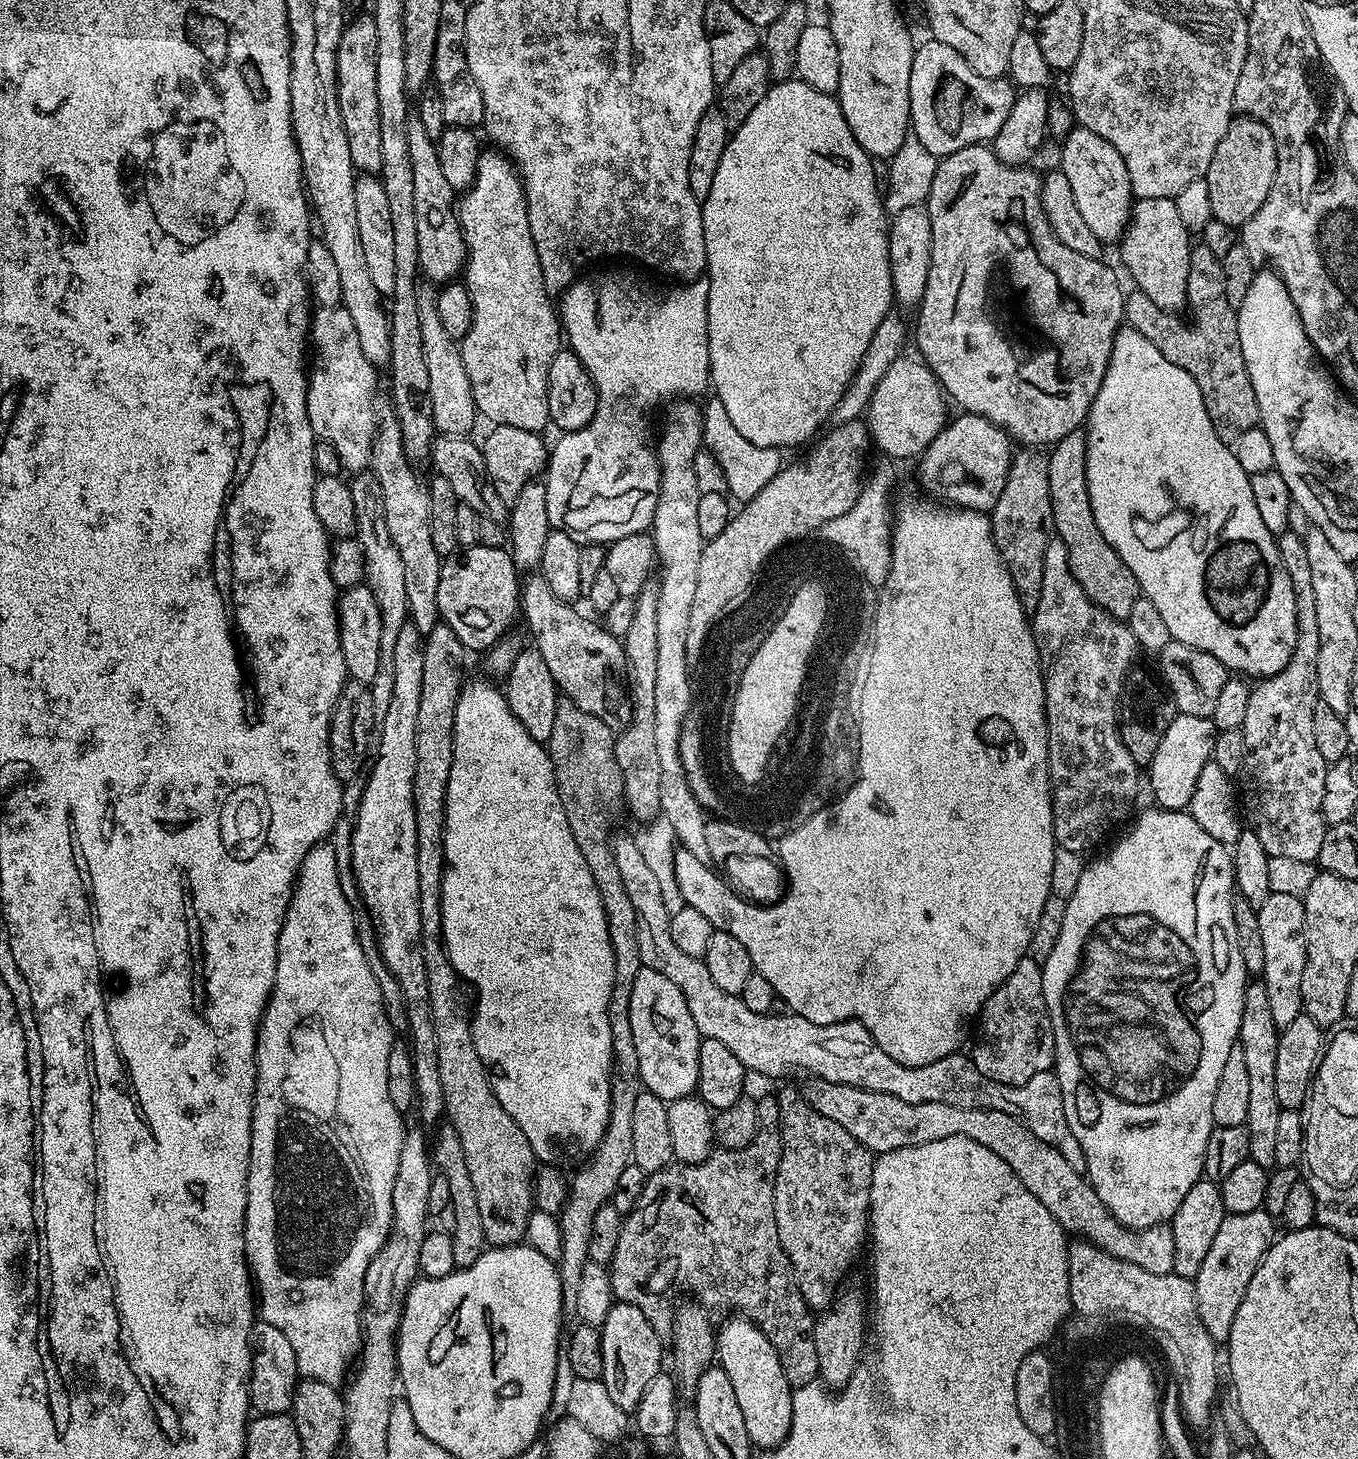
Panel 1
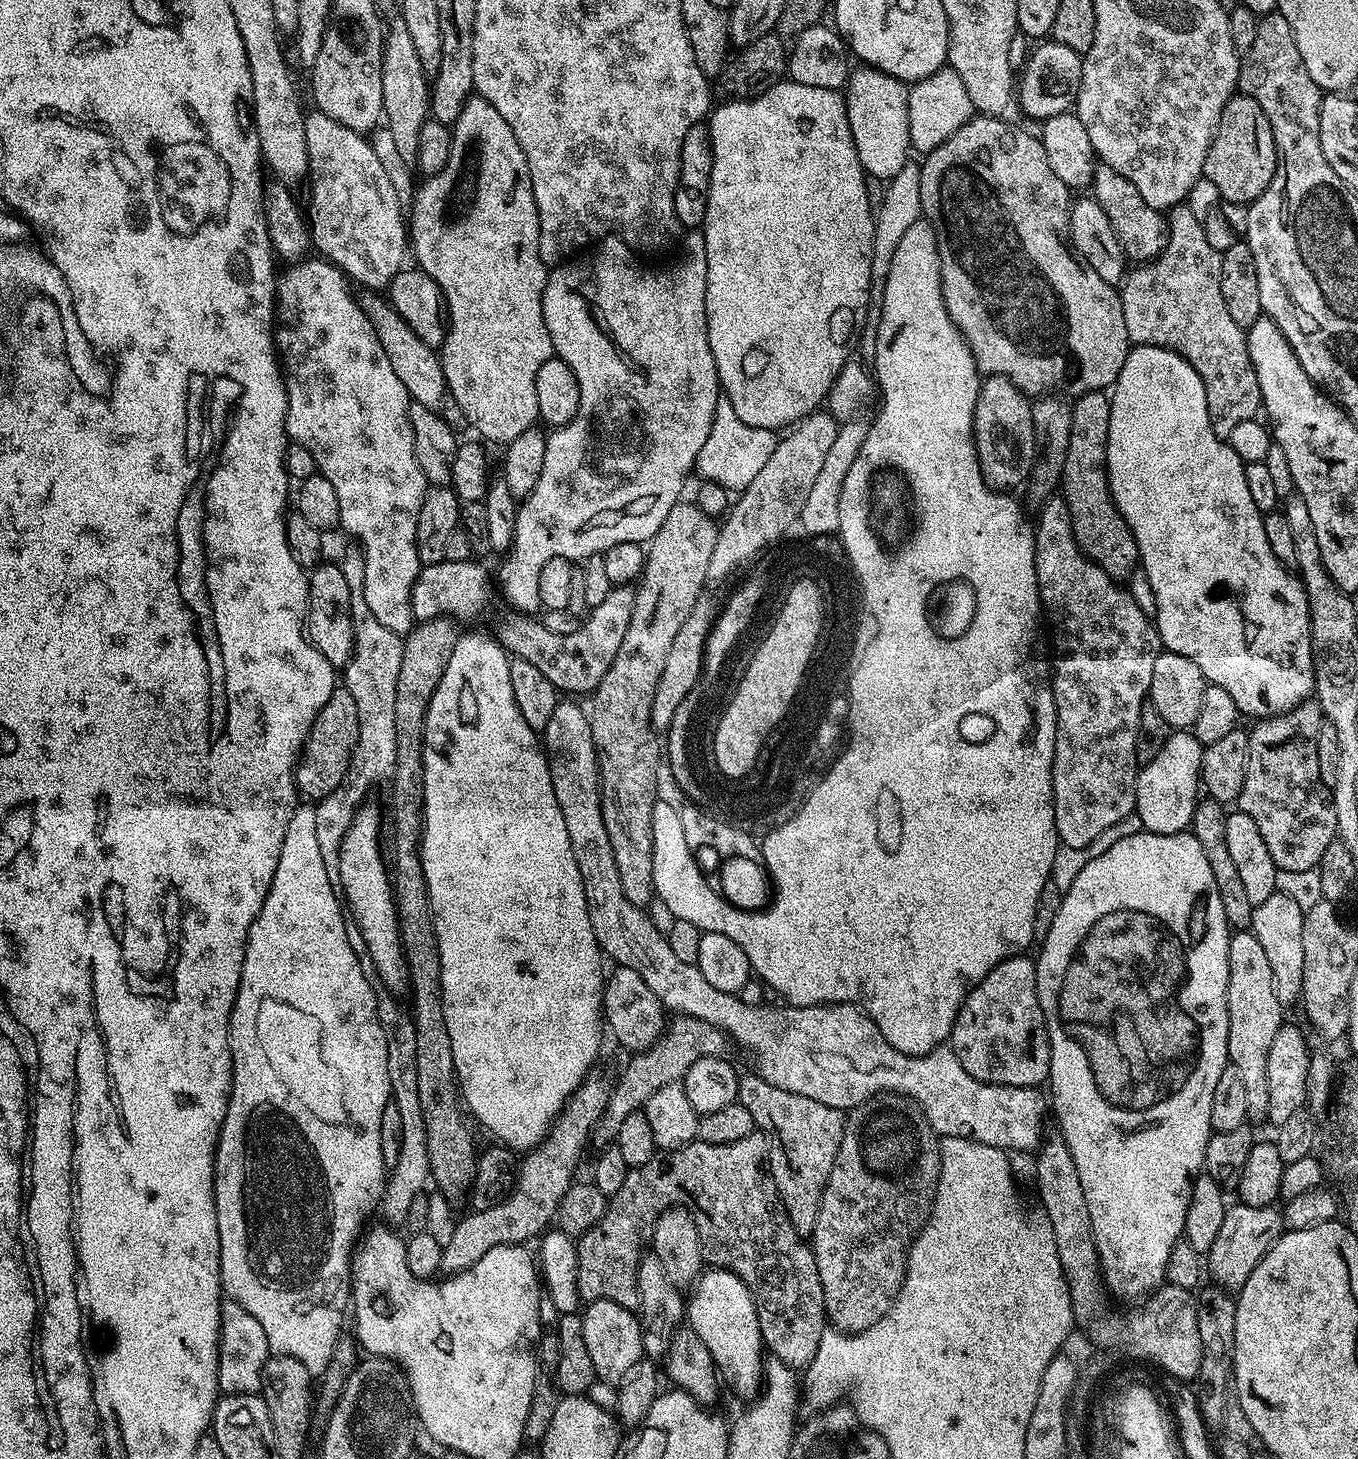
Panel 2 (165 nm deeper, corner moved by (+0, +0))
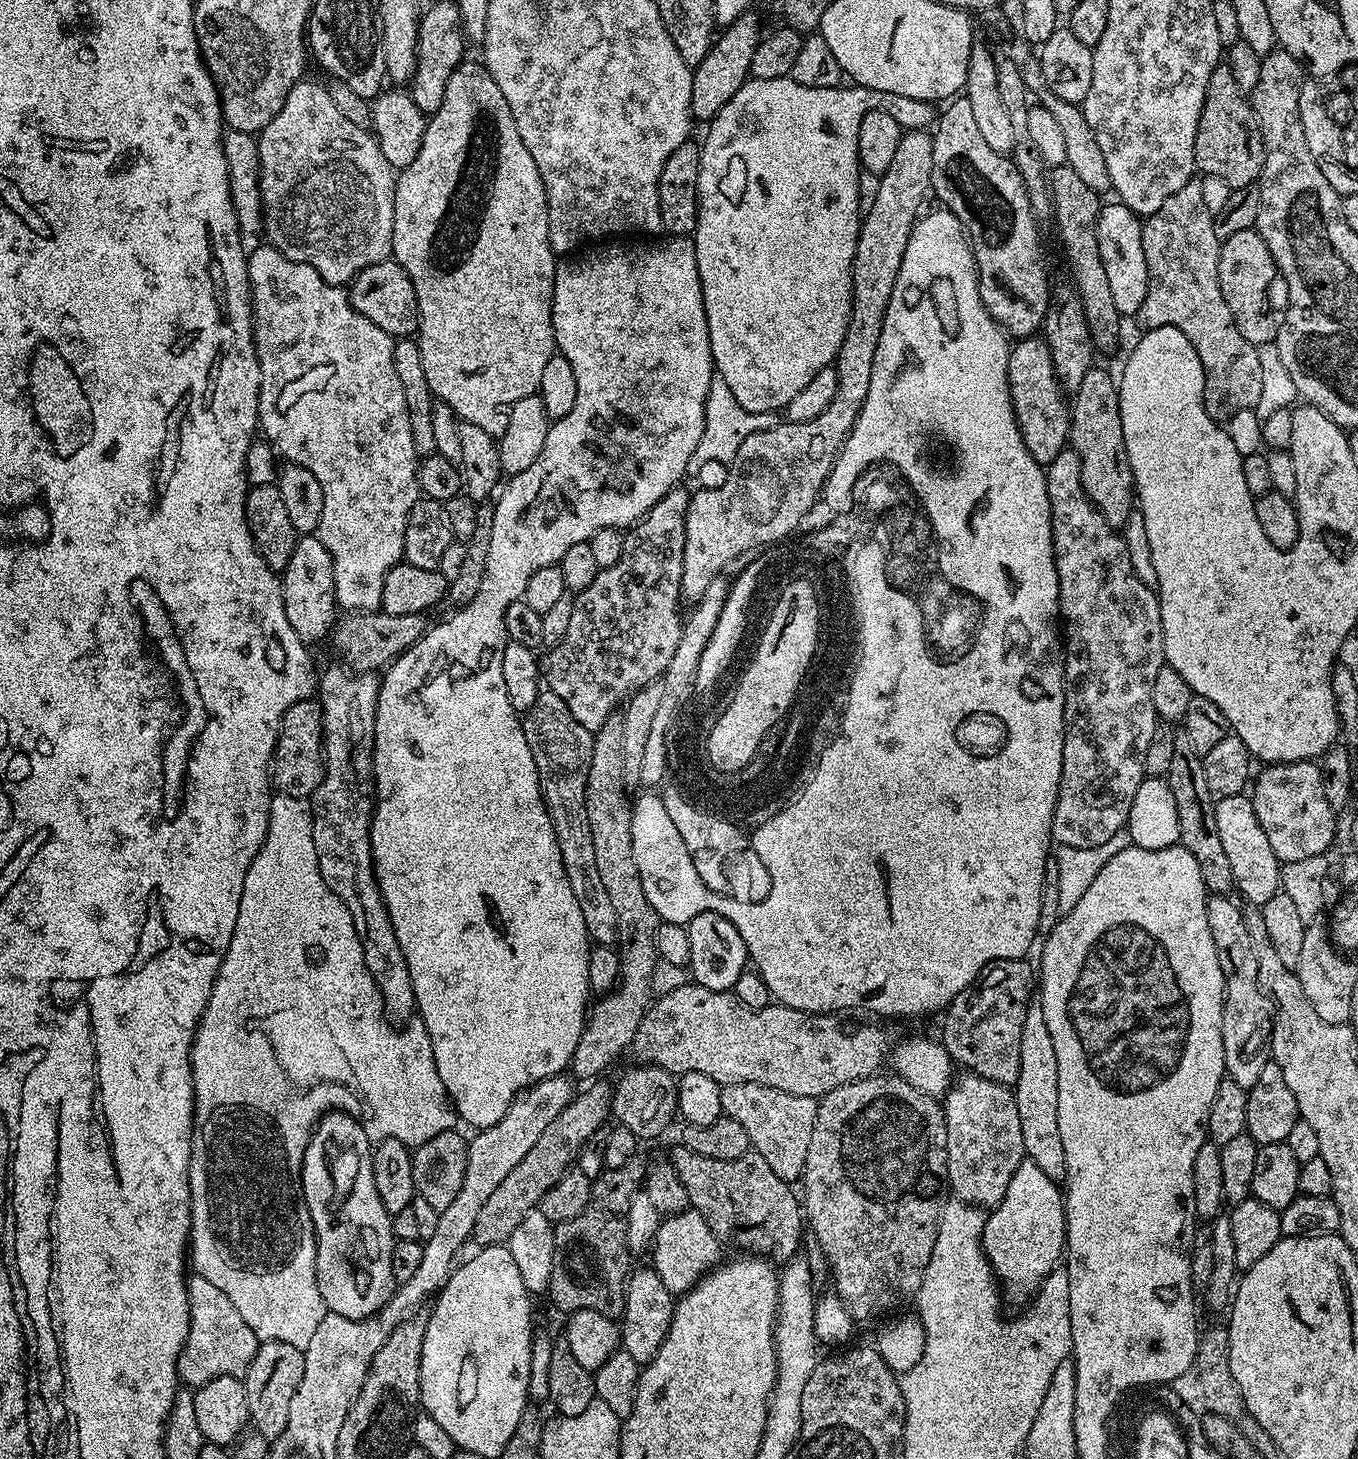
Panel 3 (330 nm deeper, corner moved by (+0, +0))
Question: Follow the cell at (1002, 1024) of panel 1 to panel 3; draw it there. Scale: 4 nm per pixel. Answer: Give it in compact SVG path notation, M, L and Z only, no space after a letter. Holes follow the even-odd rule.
M1000 958L991 966L977 975L976 979L962 988L957 996L953 996L951 1004L947 1005L948 1017L944 1020L944 1049L957 1065L965 1064L969 1073L985 1076L999 1084L1015 1085L1020 1069L1019 1055L1013 1049L1020 1043L1024 1015L1028 1012L1030 997L1028 991L1034 988L1034 968L1027 964L1024 958Z

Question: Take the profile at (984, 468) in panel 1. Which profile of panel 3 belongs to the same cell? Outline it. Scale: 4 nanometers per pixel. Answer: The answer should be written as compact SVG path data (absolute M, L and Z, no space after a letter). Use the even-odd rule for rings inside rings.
M1039 335L1027 336L1017 339L1011 345L1008 354L1008 394L1010 411L1016 416L1018 435L1024 439L1027 452L1042 466L1054 462L1054 458L1058 458L1058 454L1070 440L1070 404L1056 380L1056 371L1054 362L1050 358L1047 339Z

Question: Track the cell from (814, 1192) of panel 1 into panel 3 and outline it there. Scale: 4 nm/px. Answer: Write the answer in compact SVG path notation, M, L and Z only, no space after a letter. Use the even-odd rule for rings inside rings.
M758 1082L725 1084L720 1093L724 1115L734 1118L734 1122L742 1122L742 1130L746 1130L755 1155L766 1158L766 1162L770 1162L770 1170L774 1170L778 1178L799 1181L804 1174L814 1122L818 1118L817 1097L786 1094L786 1090L774 1090L774 1086L762 1086Z

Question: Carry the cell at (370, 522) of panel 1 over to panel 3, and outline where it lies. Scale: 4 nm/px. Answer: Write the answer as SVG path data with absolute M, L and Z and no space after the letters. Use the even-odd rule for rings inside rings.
M348 666L341 667L326 669L318 680L318 699L324 710L324 781L318 786L318 790L312 792L310 797L312 825L314 826L314 850L318 854L318 866L322 870L322 878L326 882L326 886L330 886L330 890L334 890L334 894L338 894L338 898L342 898L342 902L348 907L350 914L354 918L354 926L358 930L358 938L362 942L366 966L378 986L381 998L384 999L384 1010L389 1021L397 1022L396 1020L401 1020L401 1022L407 1022L413 1019L416 1012L414 982L410 978L410 970L406 966L406 958L402 954L402 946L399 945L395 928L392 925L391 918L388 916L388 908L384 904L384 895L380 893L380 885L376 879L376 870L372 859L372 813L376 798L376 782L372 774L372 755L374 754L374 744L376 742L376 707L378 706L381 677L375 671L357 672Z

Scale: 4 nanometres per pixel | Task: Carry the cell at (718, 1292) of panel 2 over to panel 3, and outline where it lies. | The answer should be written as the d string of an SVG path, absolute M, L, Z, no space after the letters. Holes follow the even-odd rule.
M685 1210L661 1219L650 1254L656 1273L662 1278L662 1286L666 1286L666 1290L670 1290L673 1297L683 1296L702 1279L702 1274L717 1267L721 1259L720 1244L721 1241L712 1233L712 1228L704 1221L701 1212Z

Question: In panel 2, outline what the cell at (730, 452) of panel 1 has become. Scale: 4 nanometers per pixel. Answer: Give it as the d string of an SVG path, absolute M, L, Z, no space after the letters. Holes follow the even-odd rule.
M721 395L711 422L710 435L696 459L695 473L705 481L712 481L729 492L740 493L754 480L755 475L766 466L774 452L778 436L770 428L747 426L734 411L728 396Z

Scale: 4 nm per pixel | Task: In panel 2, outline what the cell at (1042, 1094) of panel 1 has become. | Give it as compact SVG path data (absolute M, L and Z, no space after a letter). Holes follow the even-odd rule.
M561 699L550 722L546 722L546 730L542 733L542 747L547 755L548 769L552 775L554 798L558 798L558 806L562 806L562 818L566 818L566 830L570 833L570 846L574 850L578 870L584 879L590 926L594 926L600 951L606 954L609 961L616 960L612 962L621 968L638 970L638 974L642 974L642 982L646 982L646 986L650 986L650 990L658 994L658 998L669 1013L679 1013L708 1022L710 1026L724 1033L731 1043L733 1040L742 1051L749 1052L756 1063L755 1075L770 1082L770 1086L797 1092L806 1098L814 1098L814 1102L822 1102L822 1106L841 1110L857 1108L871 1096L895 1092L898 1096L910 1097L920 1107L924 1117L936 1131L937 1137L966 1138L982 1142L986 1146L1011 1150L1013 1153L1031 1153L1041 1147L1040 1123L1044 1120L1046 1100L1045 1097L1044 1100L1040 1097L1039 1087L1011 1088L1005 1084L984 1084L978 1078L966 1074L962 1062L958 1062L958 1058L948 1046L937 1046L933 1052L923 1054L894 1050L894 1046L890 1046L890 1042L882 1038L880 1027L869 1018L867 1012L855 1004L806 1004L783 1006L784 1008L768 1008L767 1003L746 1006L746 1002L742 1002L737 993L723 992L710 986L710 982L702 978L702 970L695 964L681 962L674 954L674 950L670 950L670 942L662 928L644 913L647 911L641 905L630 902L622 890L622 878L618 878L614 850L600 809L600 767L596 765L592 722L585 709L583 712L578 705L571 704L568 700L571 699Z

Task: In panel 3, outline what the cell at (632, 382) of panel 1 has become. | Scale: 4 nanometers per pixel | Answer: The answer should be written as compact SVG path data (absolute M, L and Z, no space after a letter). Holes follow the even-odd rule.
M668 236L663 239L657 244L600 242L571 254L561 255L557 259L552 295L552 325L559 355L570 362L574 378L578 378L578 399L574 401L574 410L570 410L570 414L566 414L561 420L549 423L546 446L542 446L542 454L538 454L534 466L530 466L530 470L522 470L522 474L511 477L503 485L499 493L500 501L498 496L494 504L490 554L486 558L486 574L482 574L482 586L478 594L474 594L469 604L453 611L456 613L449 620L436 625L433 623L416 644L409 646L387 665L380 681L376 707L376 742L372 755L372 774L376 782L372 813L372 859L376 879L380 885L380 893L384 895L384 904L388 908L388 916L395 928L399 945L402 946L410 978L414 982L418 1019L424 1023L424 1029L428 1032L436 1069L446 1086L448 1099L452 1101L456 1115L463 1123L465 1120L480 1128L489 1128L498 1123L524 1089L531 1088L540 1080L561 1075L571 1065L572 1055L584 1033L586 1013L590 1008L590 937L582 918L582 906L578 906L578 898L564 869L554 826L541 795L534 754L526 742L524 725L514 706L510 706L506 682L502 679L502 654L509 642L504 613L511 603L523 597L526 582L530 582L537 570L551 564L559 565L570 546L591 540L594 533L603 528L624 530L639 522L671 488L677 487L685 479L691 455L702 441L714 365L702 298L702 282L698 274L696 242L686 236Z

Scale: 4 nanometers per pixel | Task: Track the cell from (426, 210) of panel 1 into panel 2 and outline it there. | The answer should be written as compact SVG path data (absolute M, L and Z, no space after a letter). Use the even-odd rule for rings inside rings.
M393 18L387 21L384 34L384 61L382 62L382 102L384 103L383 123L395 139L399 156L409 165L415 165L422 126L430 119L430 76L422 70L414 41L410 38L403 20Z

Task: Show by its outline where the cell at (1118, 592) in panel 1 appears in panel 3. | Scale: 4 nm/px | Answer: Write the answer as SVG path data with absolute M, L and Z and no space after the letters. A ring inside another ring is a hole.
M1089 368L1086 378L1082 378L1082 386L1070 400L1070 447L1078 454L1082 462L1082 486L1093 506L1100 511L1102 518L1111 528L1123 529L1124 523L1134 511L1136 483L1130 470L1130 462L1126 454L1126 442L1122 434L1122 414L1120 413L1120 389L1115 375L1111 376L1104 368Z

